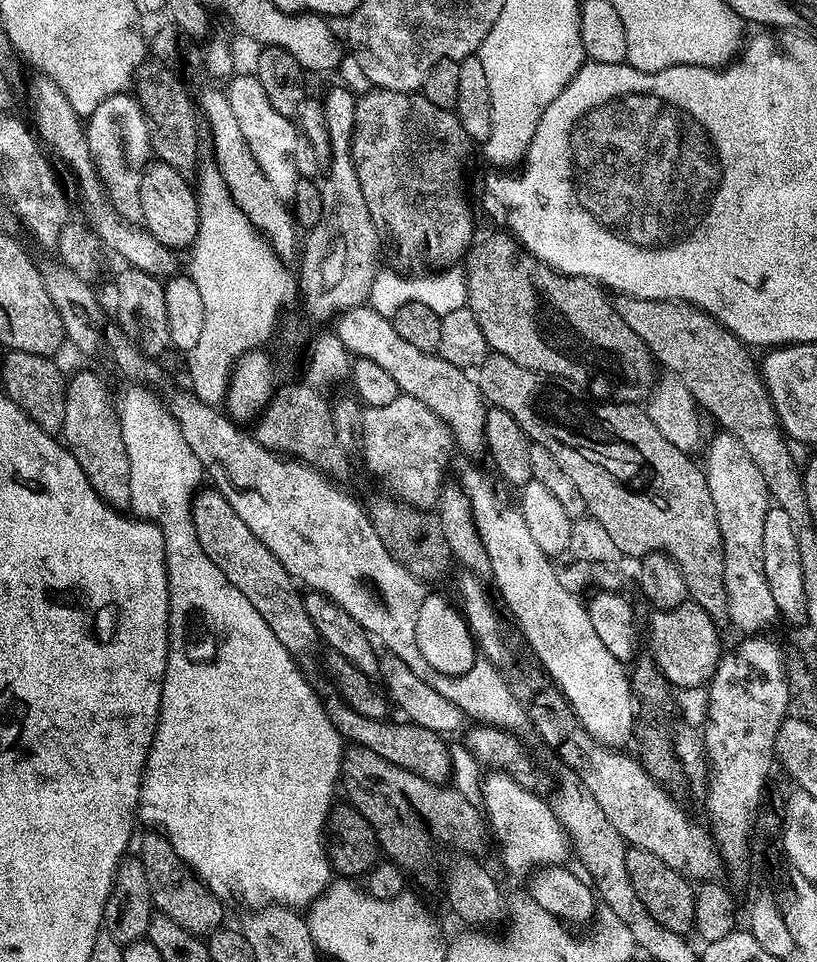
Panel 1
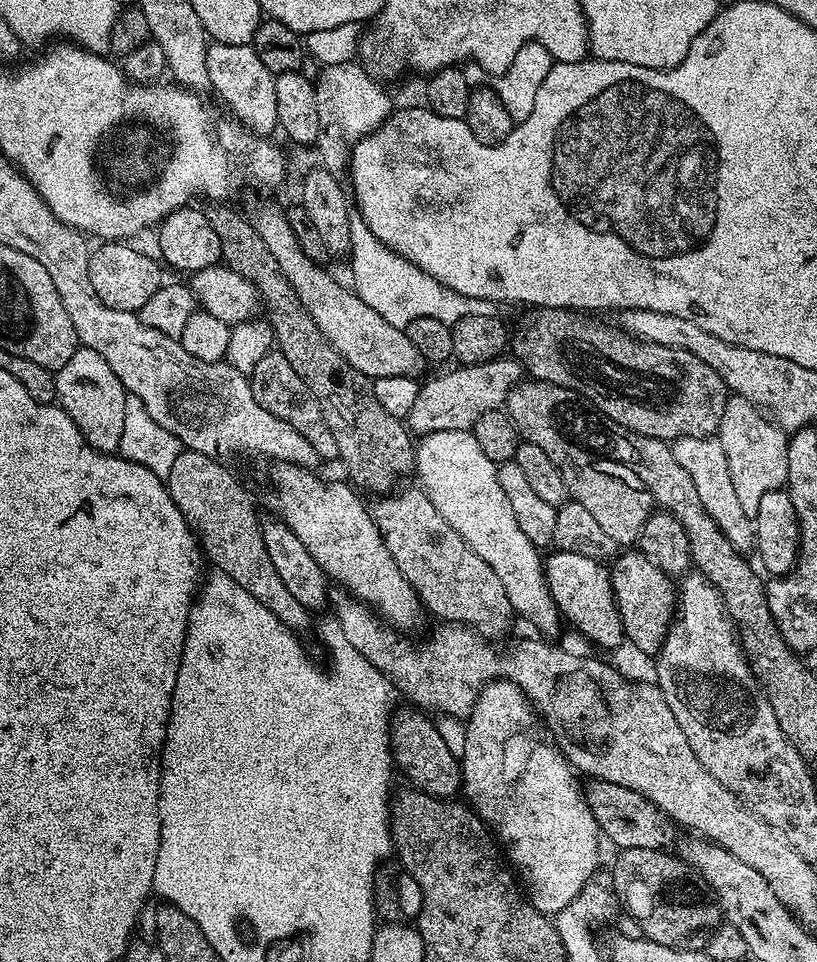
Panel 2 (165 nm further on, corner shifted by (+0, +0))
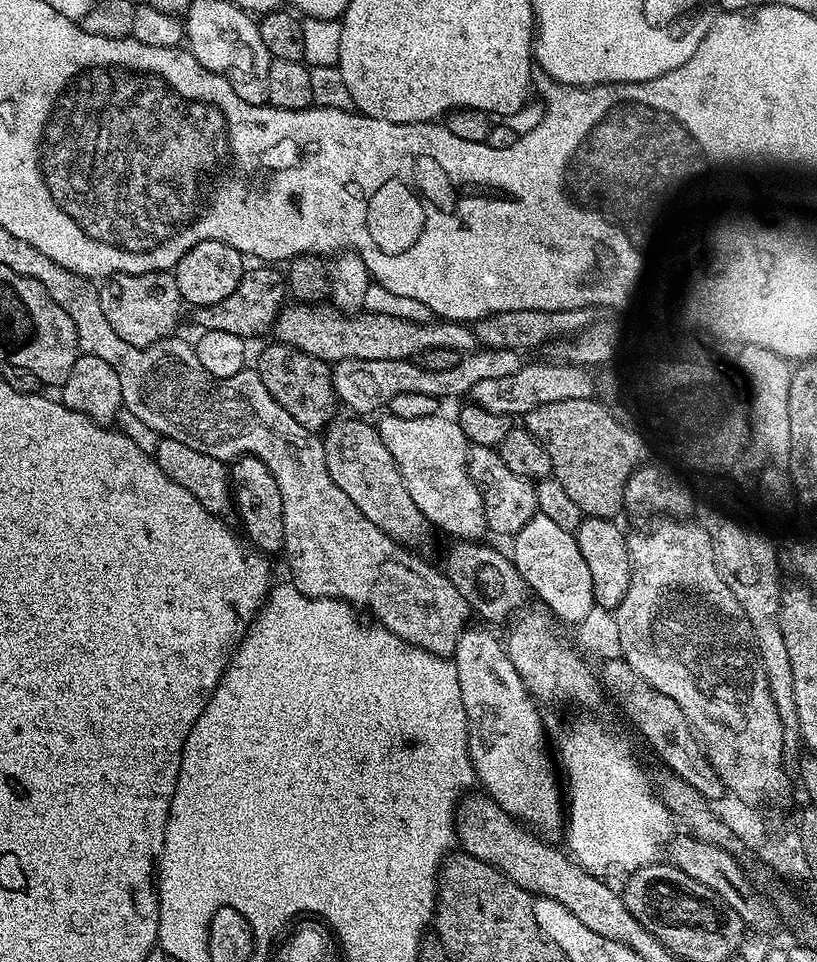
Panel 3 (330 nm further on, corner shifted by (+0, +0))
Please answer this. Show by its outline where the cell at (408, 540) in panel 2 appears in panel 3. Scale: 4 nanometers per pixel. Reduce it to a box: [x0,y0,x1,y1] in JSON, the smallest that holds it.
[322,416,432,548]

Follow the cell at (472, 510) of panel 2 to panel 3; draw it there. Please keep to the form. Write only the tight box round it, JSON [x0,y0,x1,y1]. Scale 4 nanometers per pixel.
[378,414,488,541]

